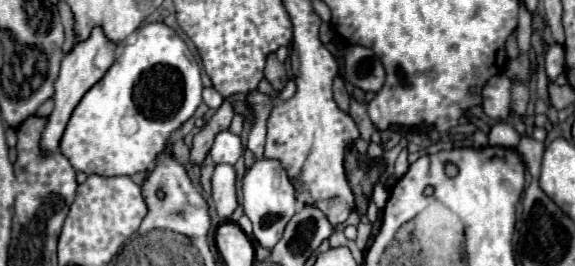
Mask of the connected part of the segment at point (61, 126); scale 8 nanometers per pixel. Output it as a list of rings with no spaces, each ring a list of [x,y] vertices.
[[[94,29],[92,35],[86,41],[78,43],[70,53],[64,55],[62,67],[60,67],[60,73],[58,73],[58,81],[54,81],[54,97],[52,97],[54,99],[54,111],[48,115],[48,123],[46,123],[46,127],[42,131],[42,137],[40,137],[42,155],[58,151],[62,133],[68,125],[68,119],[70,119],[74,107],[80,103],[84,93],[104,77],[104,73],[108,71],[108,67],[114,61],[114,51],[116,51],[116,45],[110,43],[104,37],[102,29]]]

